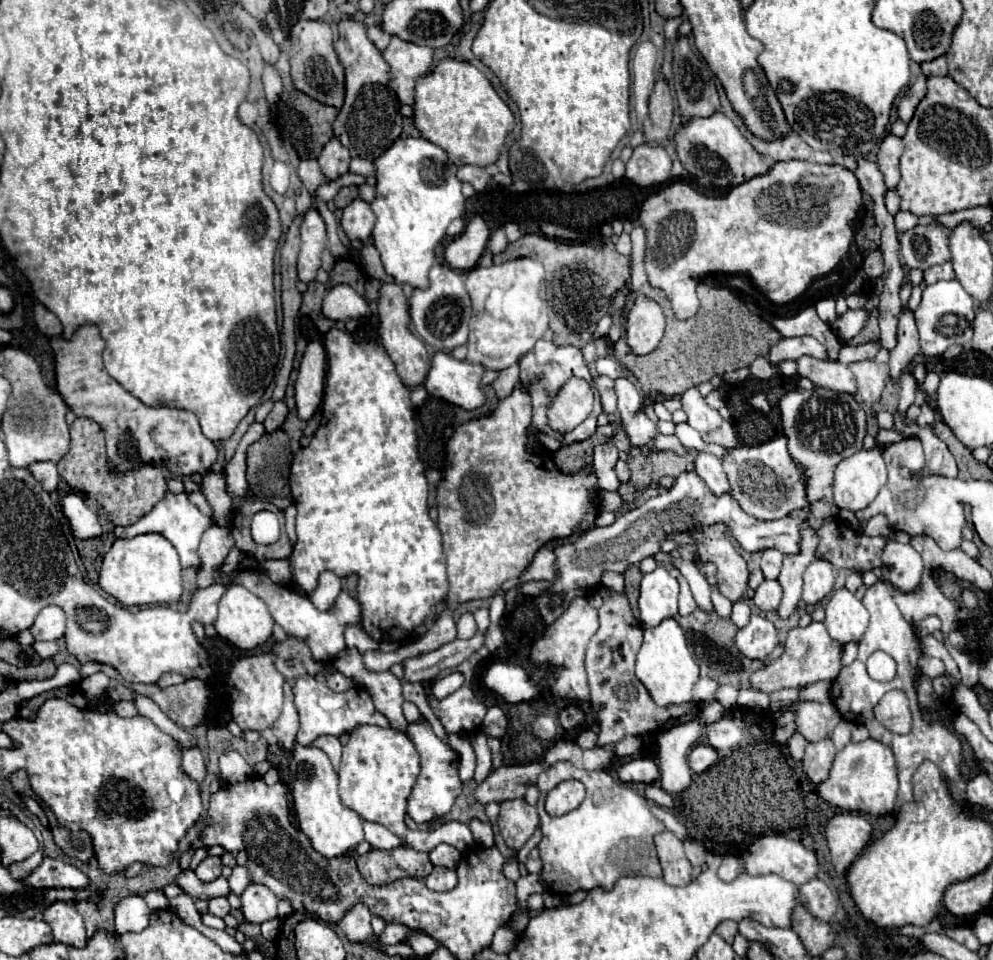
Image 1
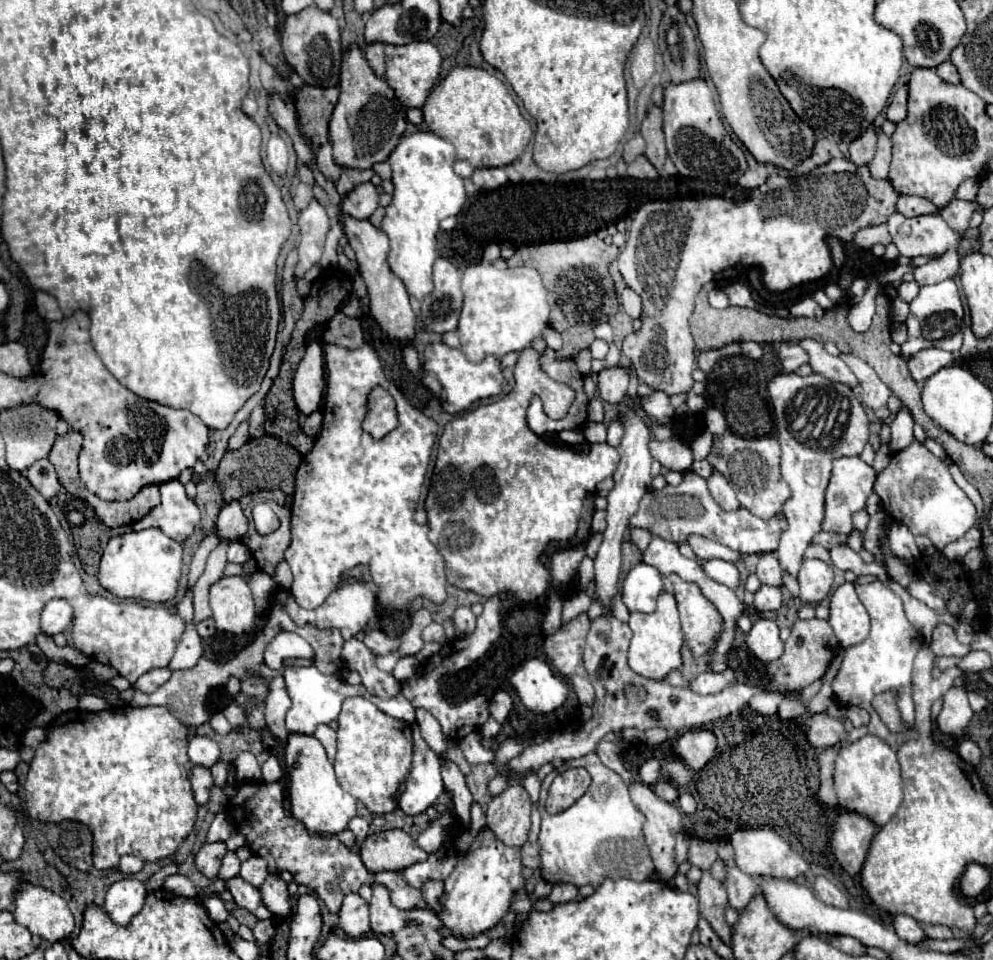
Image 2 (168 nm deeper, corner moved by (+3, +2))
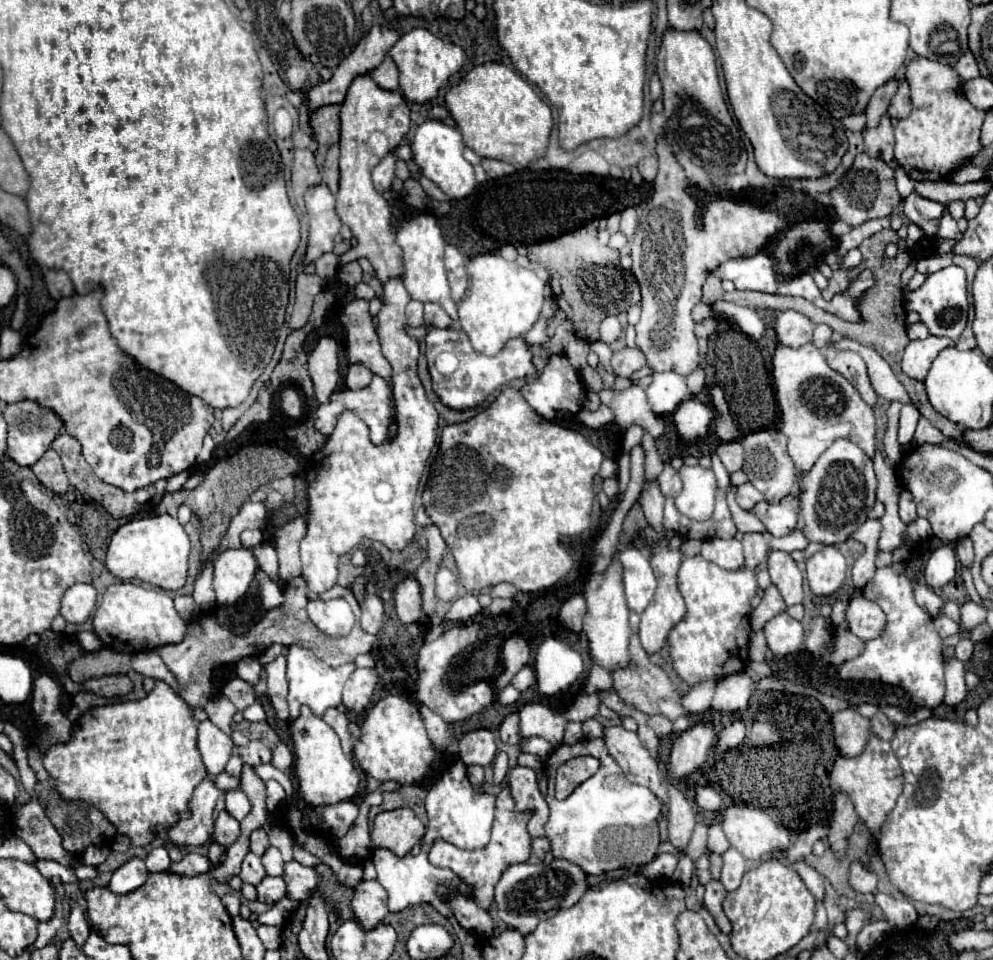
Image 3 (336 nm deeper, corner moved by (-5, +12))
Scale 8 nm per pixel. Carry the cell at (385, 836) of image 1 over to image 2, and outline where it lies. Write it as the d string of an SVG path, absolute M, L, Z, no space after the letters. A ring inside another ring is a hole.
M359 816L351 820L349 830L355 832L355 836L357 836L359 840L365 840L365 838L369 836L369 824L367 824L367 820L363 820L363 818L359 818Z

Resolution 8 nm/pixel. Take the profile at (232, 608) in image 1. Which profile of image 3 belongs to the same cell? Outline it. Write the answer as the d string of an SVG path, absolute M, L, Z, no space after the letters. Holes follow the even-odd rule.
M227 548L213 562L213 588L219 604L237 602L249 588L257 570L251 548Z

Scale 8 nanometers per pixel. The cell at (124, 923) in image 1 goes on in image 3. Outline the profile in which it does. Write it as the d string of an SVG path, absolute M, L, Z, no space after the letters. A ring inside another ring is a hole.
M133 858L133 860L127 860L123 866L119 866L113 872L109 888L117 894L127 894L127 892L133 892L139 886L143 886L147 876L149 876L149 870L147 870L143 858Z

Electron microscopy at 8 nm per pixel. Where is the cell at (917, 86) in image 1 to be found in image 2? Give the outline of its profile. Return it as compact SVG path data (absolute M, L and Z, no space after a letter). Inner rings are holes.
M899 86L897 92L891 96L891 104L887 108L887 118L891 122L901 122L907 116L907 94L909 94L909 88Z

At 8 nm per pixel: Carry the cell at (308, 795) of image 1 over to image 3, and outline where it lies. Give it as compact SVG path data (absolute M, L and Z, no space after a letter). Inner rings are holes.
M307 706L301 708L301 714L291 724L293 746L295 746L295 772L299 778L299 790L309 806L319 804L337 804L355 796L359 788L359 774L351 758L341 750L339 736L335 730L325 724L323 718L315 716Z

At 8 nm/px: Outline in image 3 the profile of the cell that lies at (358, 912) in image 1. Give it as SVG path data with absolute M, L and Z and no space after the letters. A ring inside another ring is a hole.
M361 880L355 888L353 910L363 928L375 928L387 914L387 892L377 880Z

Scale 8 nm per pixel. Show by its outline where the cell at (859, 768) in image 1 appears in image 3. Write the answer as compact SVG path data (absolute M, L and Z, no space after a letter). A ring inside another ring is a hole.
M873 736L869 740L869 744L861 756L855 756L855 758L839 756L831 770L831 792L833 794L845 792L851 798L859 820L871 832L877 832L881 828L881 824L885 822L887 814L891 812L891 808L895 806L895 802L899 798L901 786L903 786L903 772L899 768L897 756L891 750L891 744L877 736Z

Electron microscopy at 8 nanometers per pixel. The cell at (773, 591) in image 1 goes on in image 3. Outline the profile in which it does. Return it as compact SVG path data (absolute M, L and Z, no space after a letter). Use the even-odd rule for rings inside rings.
M769 586L767 590L765 590L765 596L761 598L761 604L753 610L753 614L751 614L751 628L753 628L753 632L757 632L757 630L763 630L763 626L773 618L773 616L777 616L777 614L781 614L781 612L785 612L787 610L787 606L785 606L785 602L783 602L783 596L781 596L781 592L775 588L775 586Z

